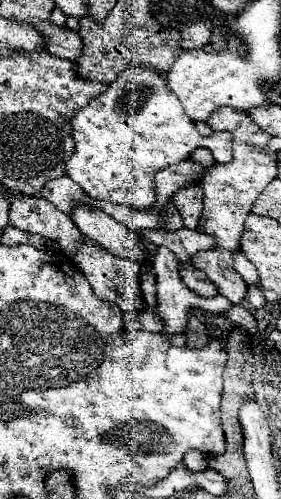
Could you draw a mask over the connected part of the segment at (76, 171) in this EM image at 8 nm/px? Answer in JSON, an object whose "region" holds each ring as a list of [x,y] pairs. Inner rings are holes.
{"region":[[[130,66],[116,78],[116,82],[140,82],[140,106],[136,106],[136,102],[130,96],[106,94],[94,98],[84,110],[80,110],[72,118],[72,136],[76,142],[76,150],[66,164],[66,176],[70,176],[86,194],[90,194],[96,200],[108,200],[116,204],[126,204],[134,210],[144,210],[152,206],[156,196],[154,174],[170,164],[186,160],[196,148],[200,146],[210,148],[216,162],[232,160],[232,136],[230,134],[210,134],[208,138],[200,136],[194,122],[186,116],[184,108],[180,106],[180,100],[172,94],[172,90],[168,90],[164,76],[140,66]]]}

